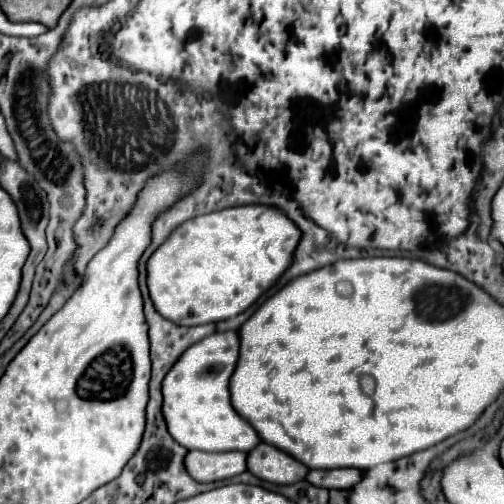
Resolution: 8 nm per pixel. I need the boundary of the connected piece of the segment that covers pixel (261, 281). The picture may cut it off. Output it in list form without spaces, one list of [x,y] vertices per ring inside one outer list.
[[[234,206],[180,224],[146,262],[146,284],[158,314],[178,326],[220,322],[252,306],[288,268],[300,230],[278,208]]]

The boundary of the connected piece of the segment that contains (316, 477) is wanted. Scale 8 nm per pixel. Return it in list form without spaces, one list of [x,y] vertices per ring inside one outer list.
[[[310,470],[306,480],[314,486],[320,486],[320,488],[338,488],[338,490],[348,490],[352,488],[356,482],[360,482],[362,478],[362,472],[360,470]]]

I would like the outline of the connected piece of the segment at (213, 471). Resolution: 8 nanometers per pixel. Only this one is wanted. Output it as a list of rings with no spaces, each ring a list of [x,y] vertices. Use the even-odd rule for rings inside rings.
[[[192,450],[188,452],[188,458],[184,458],[184,468],[190,470],[190,476],[198,482],[218,482],[232,478],[236,474],[246,472],[246,452],[200,452]]]

